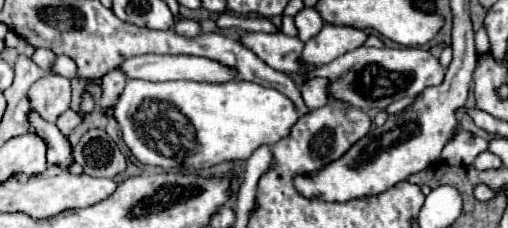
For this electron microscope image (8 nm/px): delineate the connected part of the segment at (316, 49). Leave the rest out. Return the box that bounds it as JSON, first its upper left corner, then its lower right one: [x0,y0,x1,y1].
[299,24,367,64]

